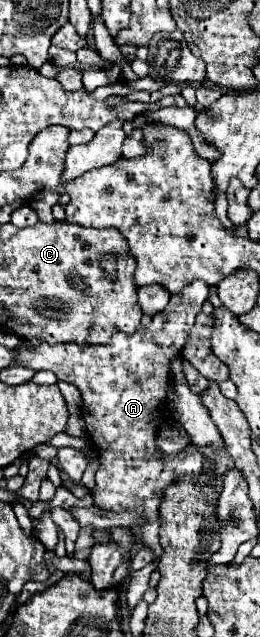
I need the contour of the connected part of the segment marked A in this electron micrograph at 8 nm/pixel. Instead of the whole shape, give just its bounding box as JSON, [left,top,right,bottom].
[18,281,208,613]

